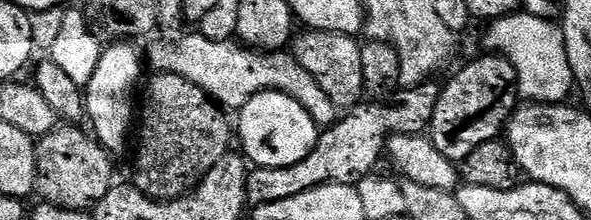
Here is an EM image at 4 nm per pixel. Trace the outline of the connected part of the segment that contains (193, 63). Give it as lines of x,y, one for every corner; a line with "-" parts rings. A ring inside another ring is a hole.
188,32
179,40
156,40
148,54
146,50
146,62
153,66
153,71
177,74
190,80
190,84
198,84
198,88
209,94
213,102
232,112
240,111
250,99
262,92
277,90
298,100
298,104
310,112
317,127
327,128
338,121
338,107
334,100
322,92
322,84
302,68
292,52
253,50
236,40
210,40
205,34

